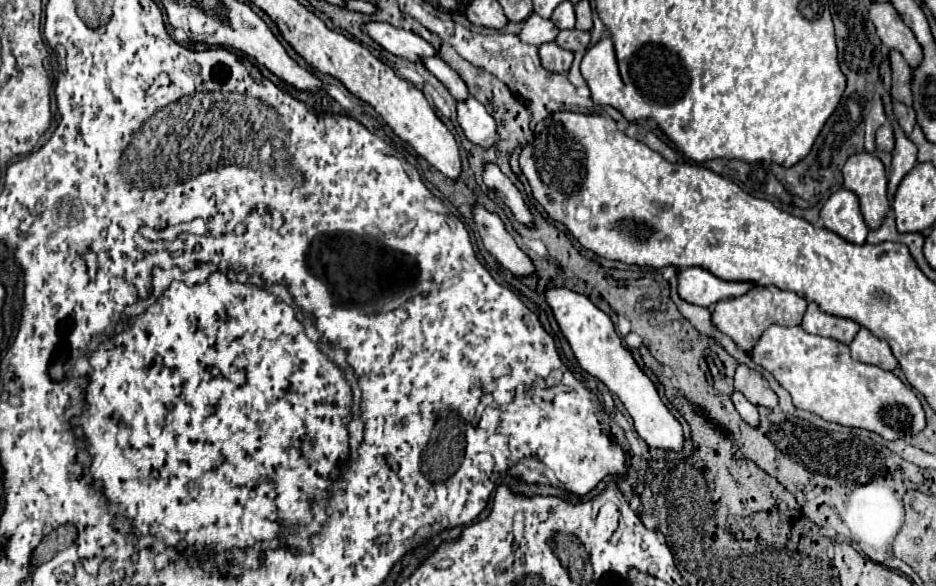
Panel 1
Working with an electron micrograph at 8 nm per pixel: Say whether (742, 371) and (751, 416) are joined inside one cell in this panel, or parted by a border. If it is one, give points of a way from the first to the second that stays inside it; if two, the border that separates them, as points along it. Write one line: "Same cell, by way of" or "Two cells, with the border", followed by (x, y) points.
Two cells, with the border (734, 390), (740, 391), (751, 403), (753, 403), (753, 405), (757, 406)

